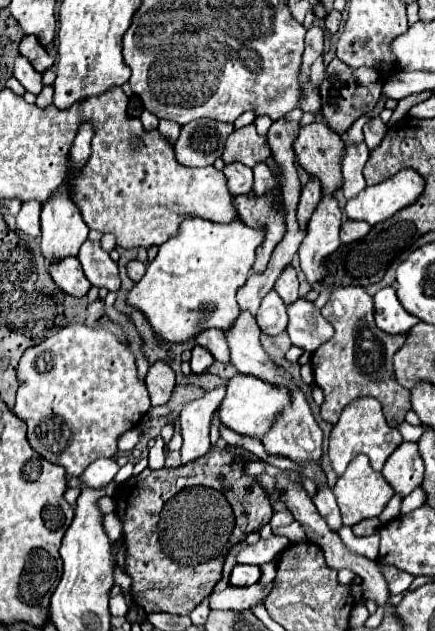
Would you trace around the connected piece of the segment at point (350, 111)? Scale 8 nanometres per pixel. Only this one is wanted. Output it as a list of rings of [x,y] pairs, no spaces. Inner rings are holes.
[[[332,59],[326,67],[326,79],[320,85],[322,115],[332,131],[336,131],[338,135],[344,135],[358,117],[366,115],[368,111],[372,111],[376,107],[380,95],[382,95],[382,79],[374,69],[370,69],[370,67],[352,69],[350,65],[342,63],[340,59]]]

